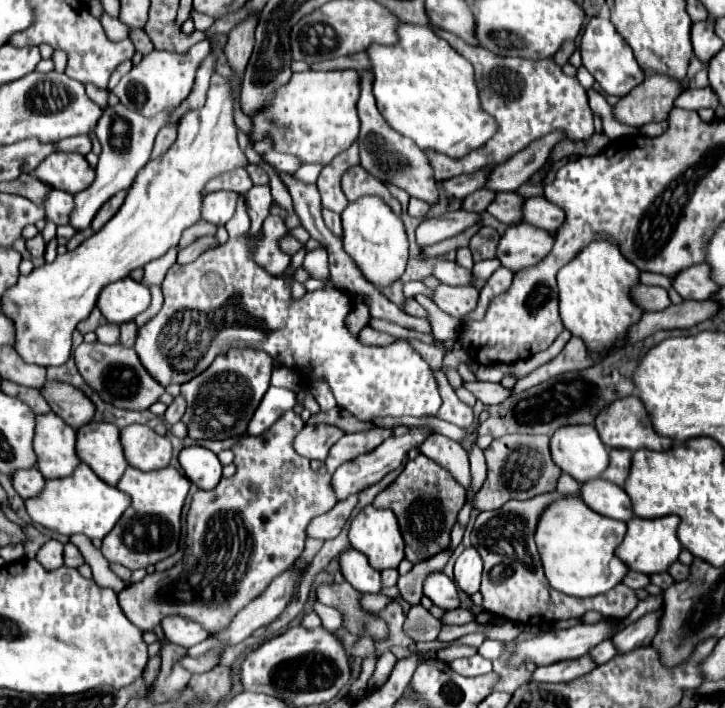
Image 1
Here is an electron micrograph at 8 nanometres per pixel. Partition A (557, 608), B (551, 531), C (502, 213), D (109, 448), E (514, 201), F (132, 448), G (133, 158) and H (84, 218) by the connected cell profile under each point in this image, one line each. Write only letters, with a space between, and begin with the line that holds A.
A
B
C E
D
F
G H

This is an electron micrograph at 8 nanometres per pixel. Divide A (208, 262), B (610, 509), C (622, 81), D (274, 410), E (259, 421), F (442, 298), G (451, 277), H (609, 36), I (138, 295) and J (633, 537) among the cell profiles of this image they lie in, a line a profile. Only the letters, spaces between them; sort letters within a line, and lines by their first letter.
A
B
C H
D E
F
G
I
J

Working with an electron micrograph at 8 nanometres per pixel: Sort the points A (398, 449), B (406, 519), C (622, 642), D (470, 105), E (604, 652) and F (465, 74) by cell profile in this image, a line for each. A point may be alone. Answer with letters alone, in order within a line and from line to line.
A
B
C
D F
E

